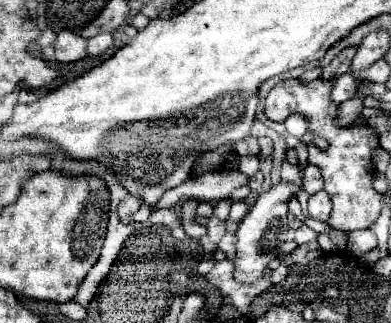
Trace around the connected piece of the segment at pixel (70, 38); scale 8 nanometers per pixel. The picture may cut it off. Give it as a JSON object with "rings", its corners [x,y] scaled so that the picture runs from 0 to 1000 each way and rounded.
{"rings":[[[153,96],[138,133],[138,176],[153,195],[189,195],[220,176],[220,127],[215,115],[184,96]]]}

